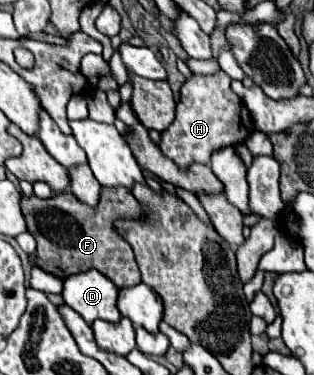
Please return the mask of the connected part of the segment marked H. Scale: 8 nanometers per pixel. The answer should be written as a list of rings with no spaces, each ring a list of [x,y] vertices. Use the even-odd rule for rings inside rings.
[[[224,72],[212,76],[192,76],[180,90],[176,120],[160,134],[158,148],[178,168],[188,170],[190,164],[210,164],[212,152],[246,142],[254,132],[254,122],[246,104],[230,90],[230,76]]]

